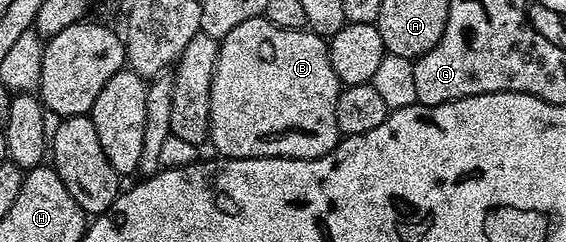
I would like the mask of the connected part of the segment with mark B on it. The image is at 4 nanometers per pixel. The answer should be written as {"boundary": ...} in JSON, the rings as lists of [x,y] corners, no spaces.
{"boundary":[[[262,17],[241,21],[237,29],[233,29],[224,39],[219,40],[219,52],[215,62],[215,72],[211,78],[209,93],[209,136],[210,146],[215,146],[224,159],[320,159],[325,153],[332,151],[340,141],[339,126],[337,125],[337,101],[341,84],[337,73],[333,73],[331,58],[327,52],[328,40],[322,35],[314,35],[306,29],[290,31],[273,25]]]}

